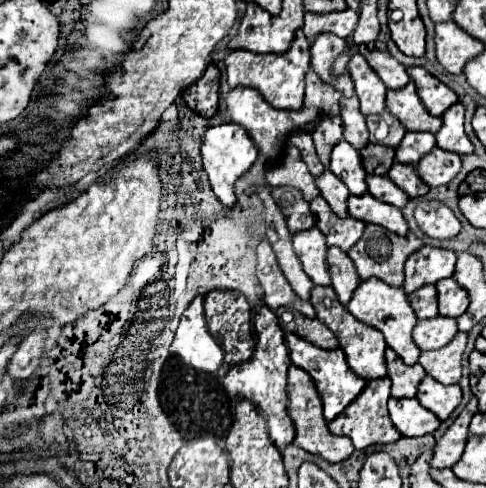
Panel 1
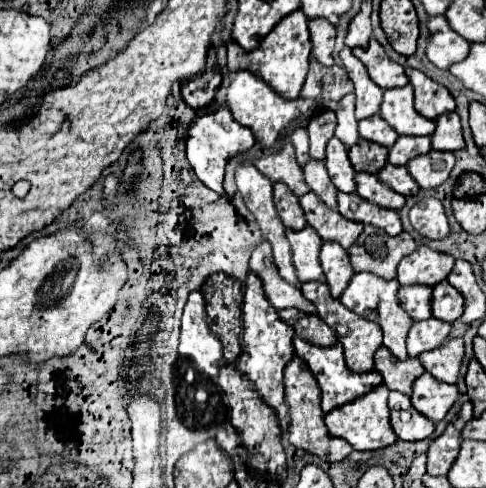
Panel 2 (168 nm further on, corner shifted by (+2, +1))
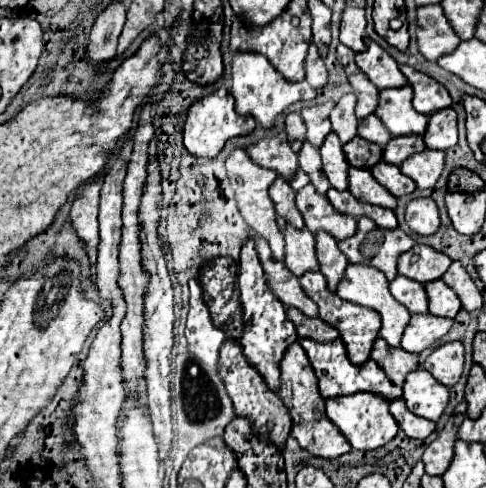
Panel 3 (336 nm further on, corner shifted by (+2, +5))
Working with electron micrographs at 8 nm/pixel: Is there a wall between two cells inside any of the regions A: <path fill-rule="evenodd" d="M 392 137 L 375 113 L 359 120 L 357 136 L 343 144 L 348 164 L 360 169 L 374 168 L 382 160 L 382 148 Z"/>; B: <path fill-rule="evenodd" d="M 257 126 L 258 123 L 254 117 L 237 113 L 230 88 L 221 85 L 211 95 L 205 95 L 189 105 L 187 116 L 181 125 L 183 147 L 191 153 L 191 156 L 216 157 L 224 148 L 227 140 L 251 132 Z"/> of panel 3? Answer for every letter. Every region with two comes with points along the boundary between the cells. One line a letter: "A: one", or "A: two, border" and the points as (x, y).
A: two, border (357, 136), (370, 140), (381, 148)
B: one

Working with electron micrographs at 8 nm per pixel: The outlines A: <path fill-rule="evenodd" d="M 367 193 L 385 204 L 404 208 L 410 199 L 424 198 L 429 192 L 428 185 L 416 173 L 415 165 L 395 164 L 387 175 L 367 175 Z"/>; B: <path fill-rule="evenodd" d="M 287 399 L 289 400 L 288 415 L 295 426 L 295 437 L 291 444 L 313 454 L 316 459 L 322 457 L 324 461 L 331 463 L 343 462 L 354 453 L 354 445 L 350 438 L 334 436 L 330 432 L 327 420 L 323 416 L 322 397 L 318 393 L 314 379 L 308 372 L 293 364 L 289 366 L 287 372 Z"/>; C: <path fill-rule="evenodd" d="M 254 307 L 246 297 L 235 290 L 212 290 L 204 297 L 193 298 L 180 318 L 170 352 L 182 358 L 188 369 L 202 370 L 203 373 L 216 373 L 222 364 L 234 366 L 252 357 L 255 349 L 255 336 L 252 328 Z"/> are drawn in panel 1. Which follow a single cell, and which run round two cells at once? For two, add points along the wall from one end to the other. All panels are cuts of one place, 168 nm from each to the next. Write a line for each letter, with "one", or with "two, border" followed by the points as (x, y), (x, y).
A: two, border (386, 175), (399, 187), (411, 198)
B: one
C: two, border (204, 297), (204, 316), (207, 328), (223, 351), (223, 363)

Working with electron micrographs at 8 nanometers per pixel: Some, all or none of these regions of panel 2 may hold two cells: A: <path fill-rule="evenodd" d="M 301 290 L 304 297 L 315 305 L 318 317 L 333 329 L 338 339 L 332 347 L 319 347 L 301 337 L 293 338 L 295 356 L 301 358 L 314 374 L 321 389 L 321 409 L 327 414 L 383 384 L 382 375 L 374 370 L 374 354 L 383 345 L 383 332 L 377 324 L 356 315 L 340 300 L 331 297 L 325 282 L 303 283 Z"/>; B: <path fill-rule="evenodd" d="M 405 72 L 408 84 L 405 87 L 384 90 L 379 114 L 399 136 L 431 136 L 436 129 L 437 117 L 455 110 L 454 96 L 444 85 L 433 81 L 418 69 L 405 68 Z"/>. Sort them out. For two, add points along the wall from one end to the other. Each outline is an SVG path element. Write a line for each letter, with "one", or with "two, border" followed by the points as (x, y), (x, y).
A: two, border (339, 341), (347, 366), (356, 372), (373, 370)
B: two, border (409, 82), (413, 91), (414, 107), (423, 116), (434, 120)

